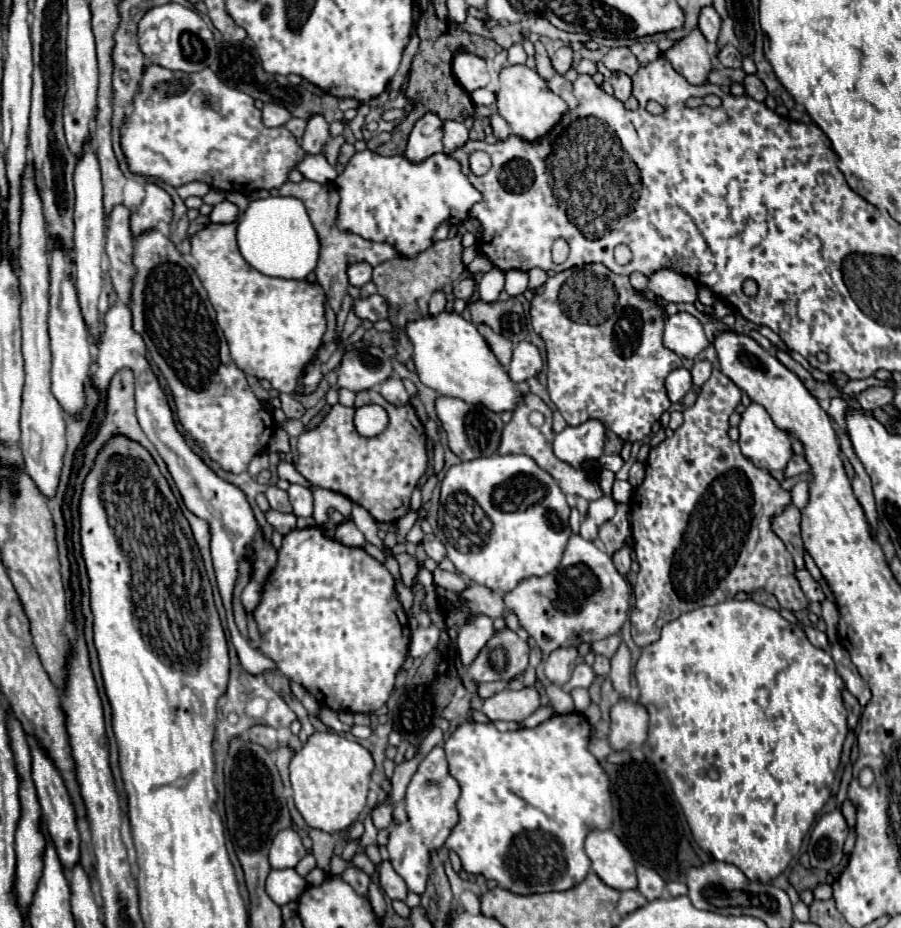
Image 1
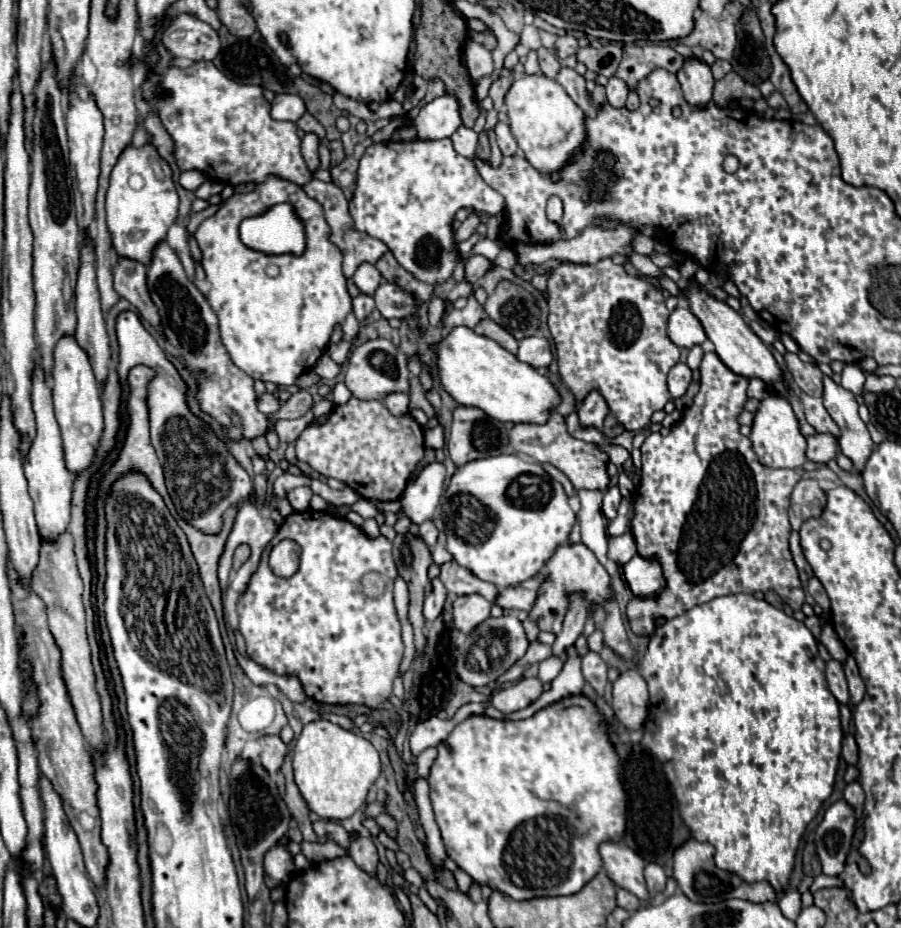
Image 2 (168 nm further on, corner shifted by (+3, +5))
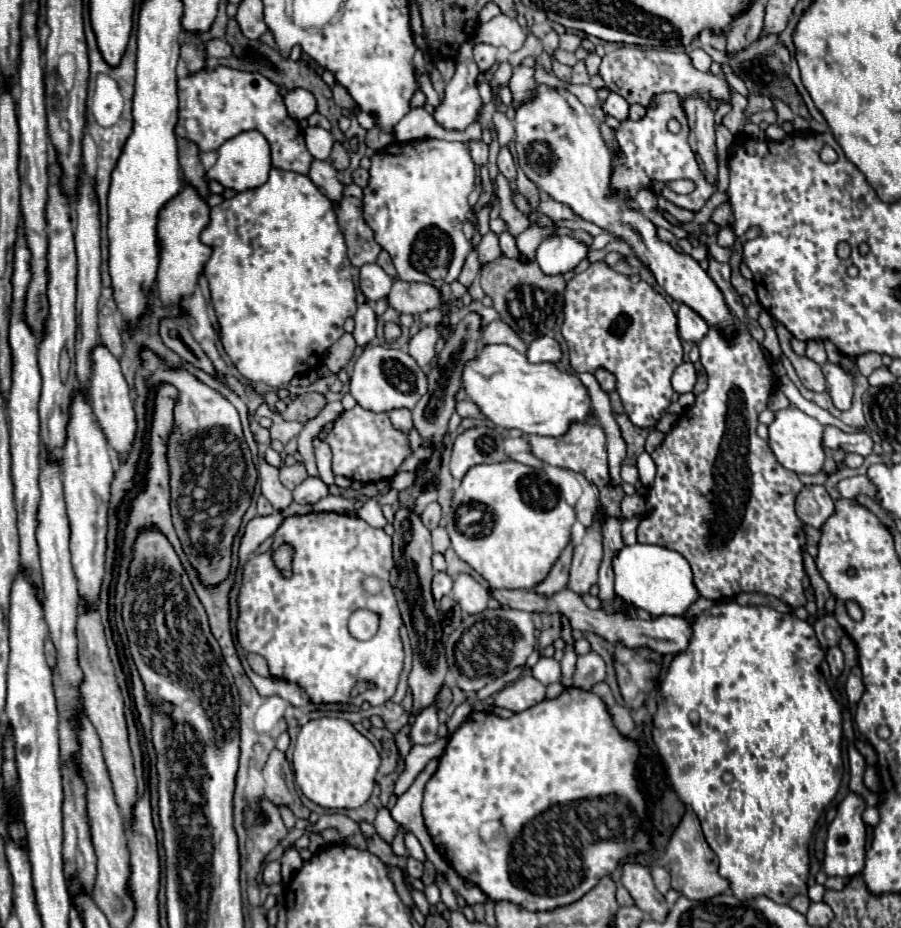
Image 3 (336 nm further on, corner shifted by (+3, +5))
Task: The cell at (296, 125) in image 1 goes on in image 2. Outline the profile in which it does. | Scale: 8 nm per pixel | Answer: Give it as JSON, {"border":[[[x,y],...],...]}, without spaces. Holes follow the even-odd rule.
{"border":[[[308,112],[296,122],[296,126],[300,128],[300,130],[304,130],[304,132],[314,132],[314,134],[318,134],[320,138],[324,138],[324,128],[318,124],[318,120],[314,118],[314,116],[310,116]]]}

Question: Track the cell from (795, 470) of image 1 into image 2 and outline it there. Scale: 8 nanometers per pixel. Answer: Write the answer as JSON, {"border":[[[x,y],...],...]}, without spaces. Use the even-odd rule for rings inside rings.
{"border":[[[816,434],[808,438],[806,458],[818,464],[826,464],[836,456],[836,438],[832,434]]]}

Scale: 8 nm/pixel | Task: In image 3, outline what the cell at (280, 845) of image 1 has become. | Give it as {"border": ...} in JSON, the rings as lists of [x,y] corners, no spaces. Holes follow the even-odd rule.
{"border":[[[280,862],[266,864],[266,868],[264,868],[264,884],[272,886],[272,884],[278,884],[280,880],[282,880],[280,878]]]}

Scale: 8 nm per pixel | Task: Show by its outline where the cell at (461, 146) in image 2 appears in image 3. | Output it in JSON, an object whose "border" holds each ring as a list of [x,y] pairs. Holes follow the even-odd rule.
{"border":[[[480,140],[480,142],[470,142],[470,154],[472,154],[472,160],[476,166],[484,166],[488,164],[488,146]]]}

